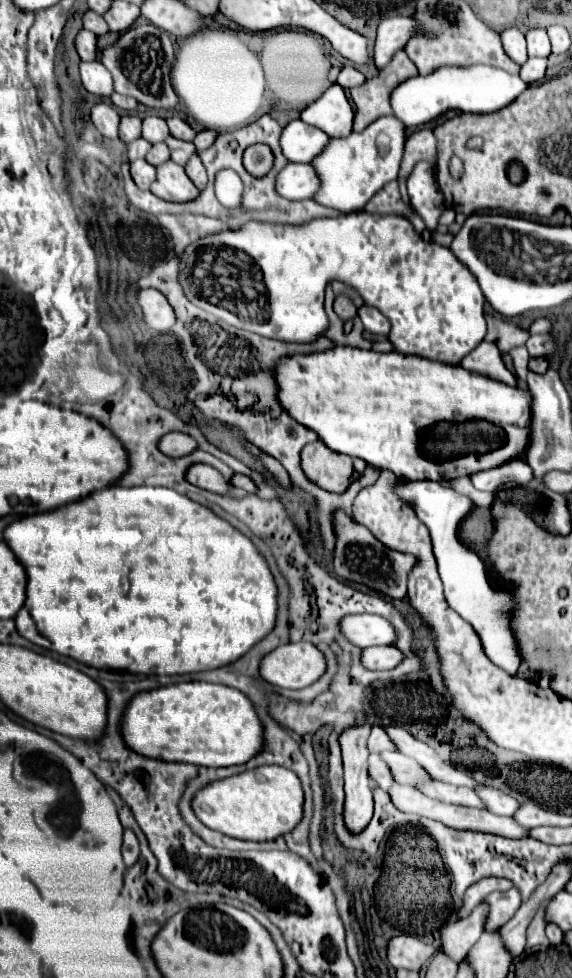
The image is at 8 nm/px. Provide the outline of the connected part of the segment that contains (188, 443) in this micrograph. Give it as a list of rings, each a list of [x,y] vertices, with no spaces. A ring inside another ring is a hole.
[[[170,432],[170,434],[164,434],[160,440],[158,440],[158,448],[162,454],[166,456],[186,456],[190,454],[194,448],[196,448],[196,442],[192,436],[188,434],[182,434],[182,432]]]

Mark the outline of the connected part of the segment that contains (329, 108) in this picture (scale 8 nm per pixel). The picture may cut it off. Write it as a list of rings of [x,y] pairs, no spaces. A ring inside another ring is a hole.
[[[332,84],[316,102],[302,110],[300,120],[320,128],[330,138],[344,138],[352,134],[354,110],[346,100],[344,90],[338,84]]]

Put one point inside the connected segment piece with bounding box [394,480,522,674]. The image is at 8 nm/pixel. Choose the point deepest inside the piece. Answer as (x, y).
(468, 590)

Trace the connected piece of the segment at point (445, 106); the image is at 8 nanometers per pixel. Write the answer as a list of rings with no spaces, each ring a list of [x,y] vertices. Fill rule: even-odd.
[[[482,64],[470,66],[470,68],[442,66],[430,72],[428,76],[418,74],[398,84],[390,94],[390,104],[392,104],[394,116],[404,126],[420,126],[444,114],[446,110],[460,110],[460,112],[474,112],[474,114],[496,112],[508,106],[516,96],[520,96],[526,90],[526,86],[528,84],[520,76],[508,74],[492,66],[482,66]]]

